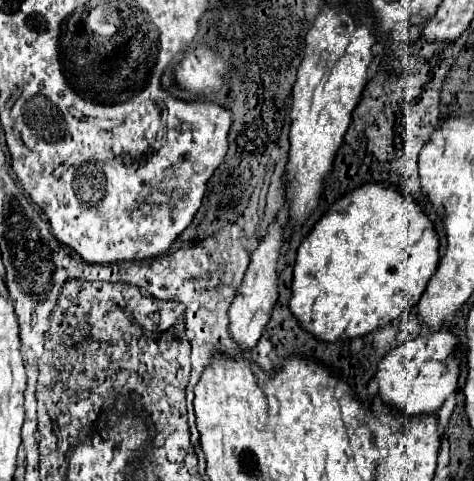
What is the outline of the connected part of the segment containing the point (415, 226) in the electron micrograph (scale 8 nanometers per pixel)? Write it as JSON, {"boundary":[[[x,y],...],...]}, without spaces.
{"boundary":[[[371,182],[337,200],[301,242],[289,308],[313,338],[353,340],[415,308],[437,262],[439,240],[415,200]]]}

